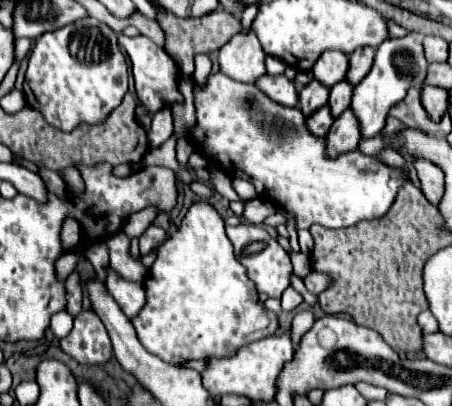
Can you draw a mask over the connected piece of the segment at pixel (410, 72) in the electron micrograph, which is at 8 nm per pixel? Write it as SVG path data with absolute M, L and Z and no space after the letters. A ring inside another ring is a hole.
M410 33L402 39L388 39L376 49L374 65L372 65L370 73L362 79L362 83L358 83L354 87L354 95L352 95L352 103L350 103L350 109L354 111L354 117L360 123L362 139L372 139L374 135L378 135L382 131L390 107L404 99L408 87L422 85L422 81L426 77L426 67L428 67L428 61L424 59L418 33Z

